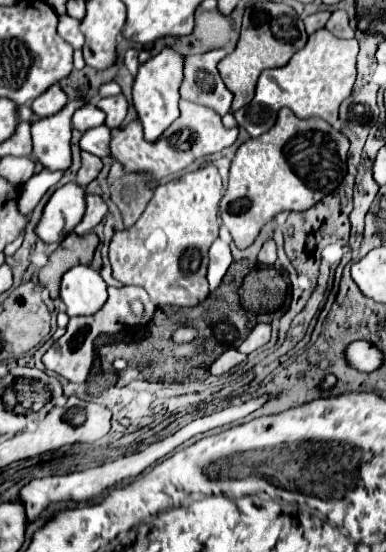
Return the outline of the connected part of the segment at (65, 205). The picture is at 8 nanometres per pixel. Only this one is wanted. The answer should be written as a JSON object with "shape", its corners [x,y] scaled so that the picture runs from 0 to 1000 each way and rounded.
{"shape":[[[181,328],[145,342],[114,375],[93,422],[119,440],[155,440],[218,393],[223,346]]]}

